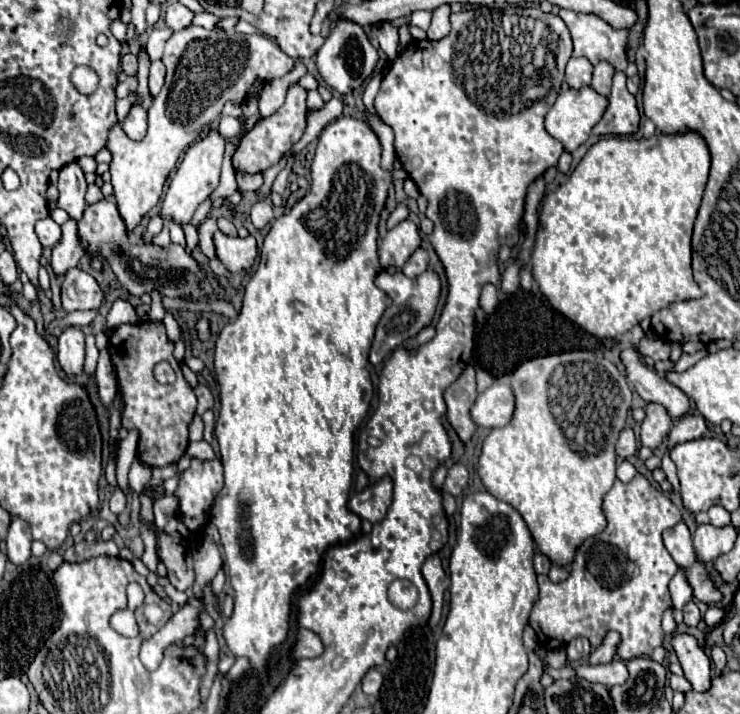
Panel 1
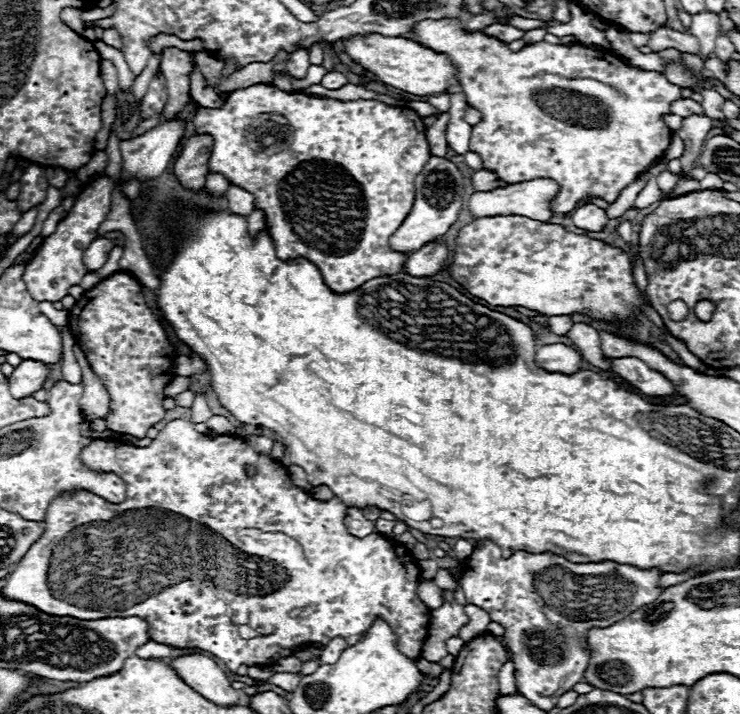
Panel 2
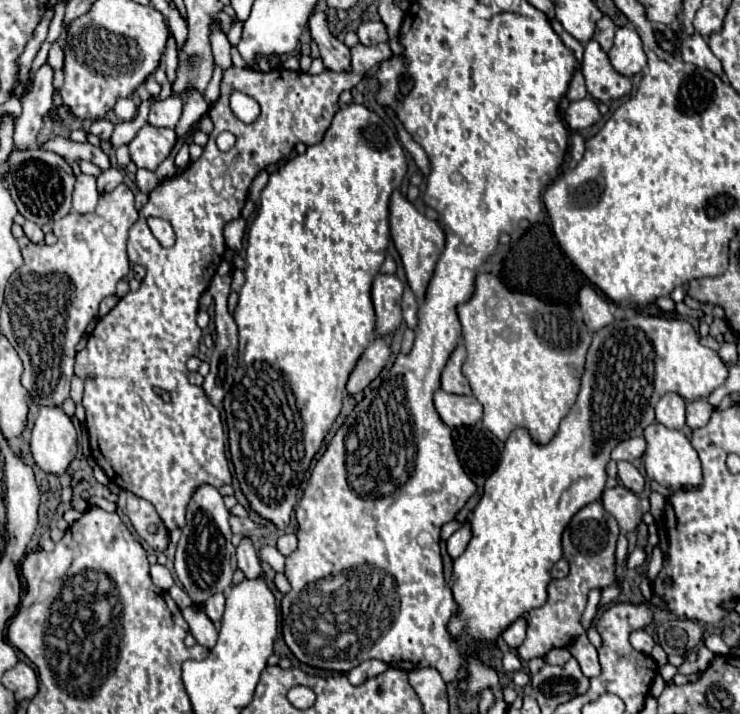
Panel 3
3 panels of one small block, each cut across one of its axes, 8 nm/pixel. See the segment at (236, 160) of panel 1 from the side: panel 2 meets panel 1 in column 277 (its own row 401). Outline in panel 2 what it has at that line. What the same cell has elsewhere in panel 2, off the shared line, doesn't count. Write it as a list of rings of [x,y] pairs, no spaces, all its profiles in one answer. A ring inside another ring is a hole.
[[[116,272],[108,278],[104,278],[100,284],[96,284],[92,290],[84,292],[76,304],[70,308],[70,330],[86,354],[92,370],[96,376],[104,382],[108,394],[110,394],[110,416],[106,418],[106,426],[118,434],[130,434],[136,438],[144,438],[148,428],[164,420],[166,408],[162,406],[164,402],[164,388],[172,382],[174,374],[174,346],[170,344],[168,336],[162,330],[160,320],[154,316],[154,312],[146,306],[142,286],[138,278],[130,272]]]

